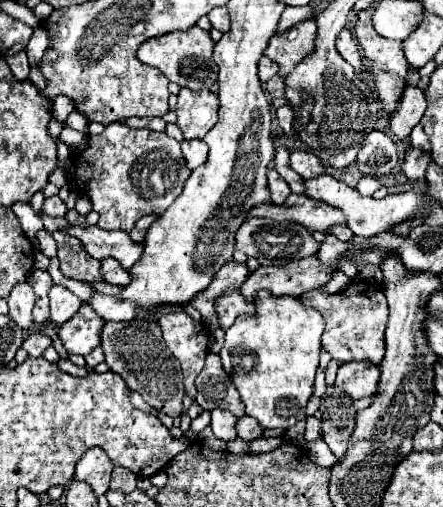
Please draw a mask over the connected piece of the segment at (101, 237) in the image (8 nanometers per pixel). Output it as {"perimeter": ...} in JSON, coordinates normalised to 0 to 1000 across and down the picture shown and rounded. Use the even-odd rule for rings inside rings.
{"perimeter":[[[84,418],[97,434],[97,450],[102,458],[124,458],[124,454],[147,454],[151,462],[169,465],[187,489],[219,513],[246,509],[255,505],[260,513],[269,513],[278,521],[282,533],[291,533],[323,501],[323,481],[305,481],[287,458],[278,454],[233,454],[223,446],[205,446],[196,442],[192,430],[178,426],[178,434],[169,434],[165,442],[151,430],[133,430],[133,434],[115,434],[102,418]]]}

